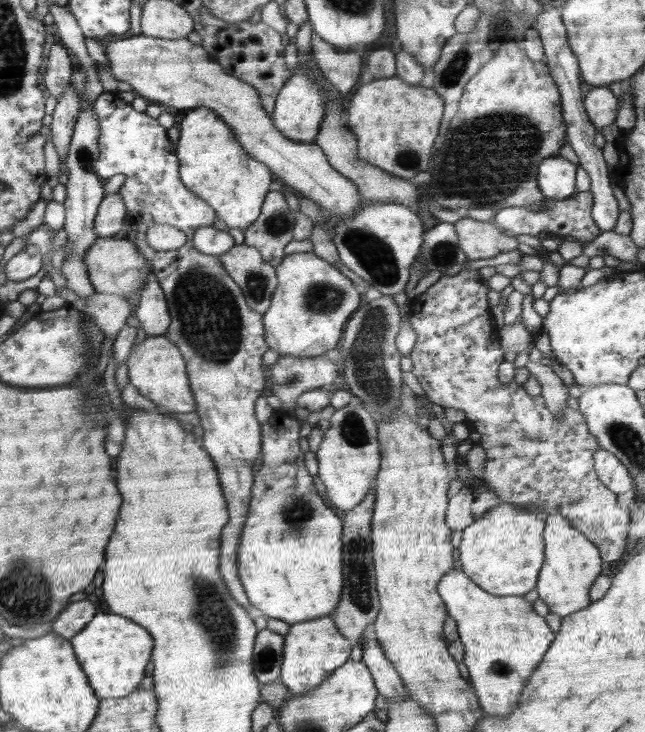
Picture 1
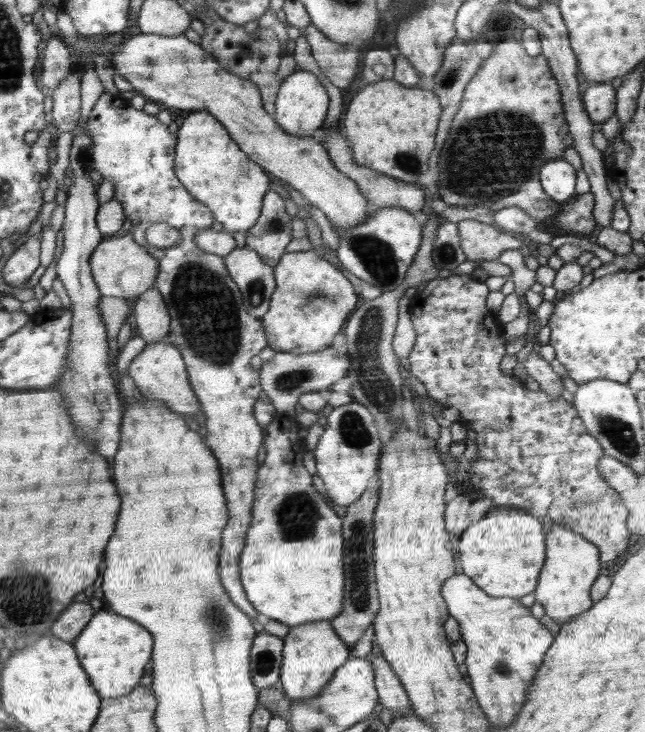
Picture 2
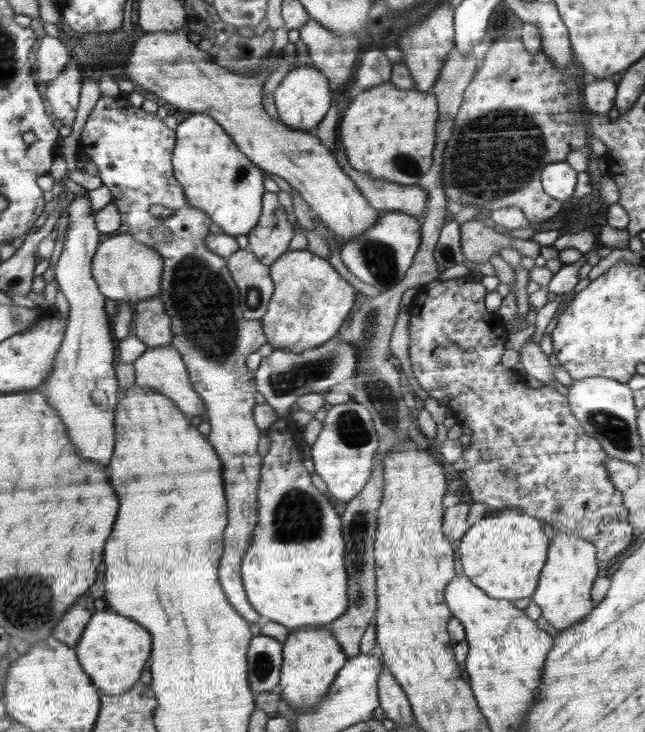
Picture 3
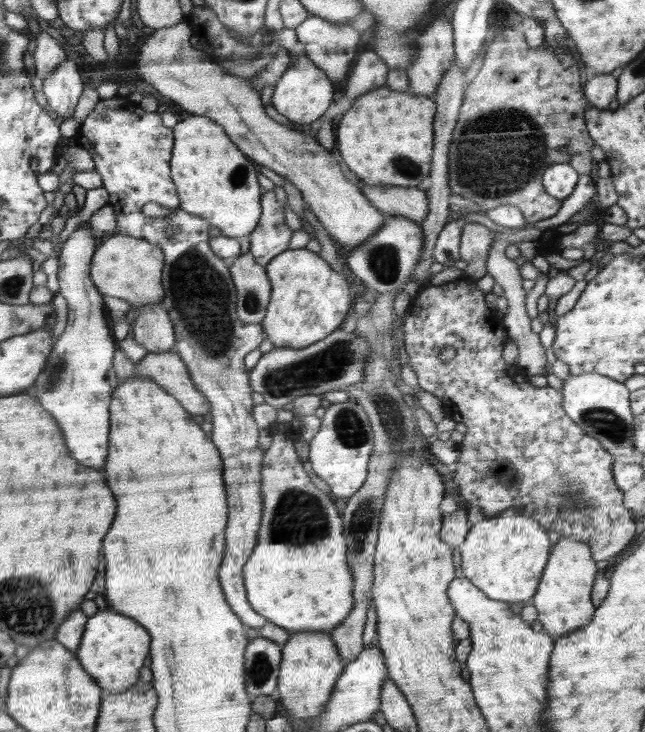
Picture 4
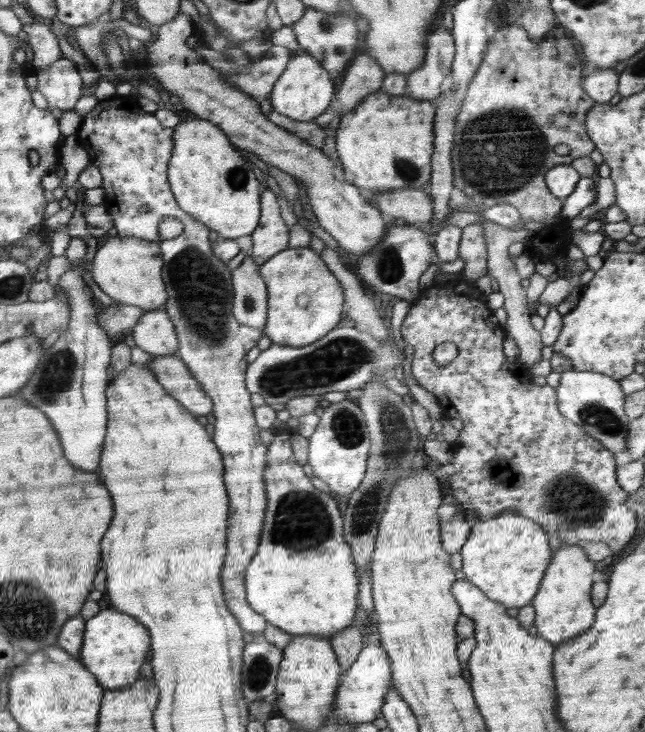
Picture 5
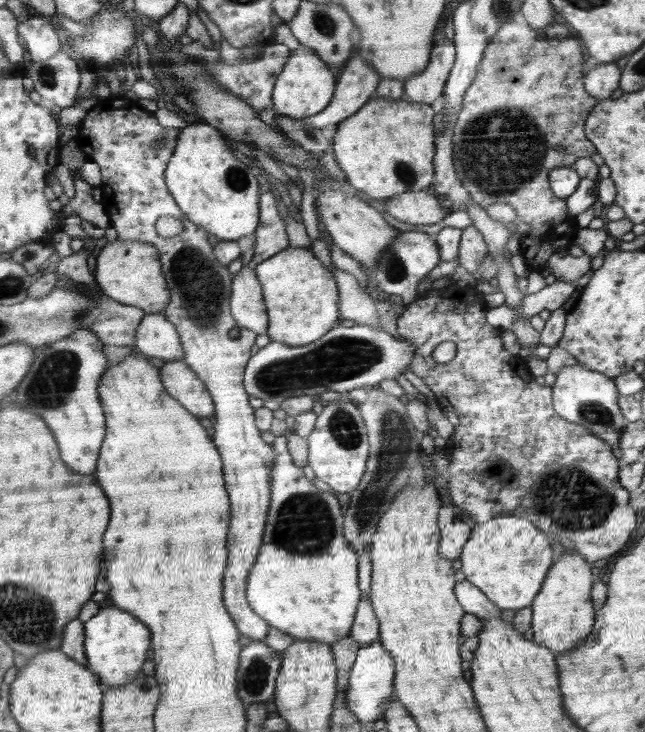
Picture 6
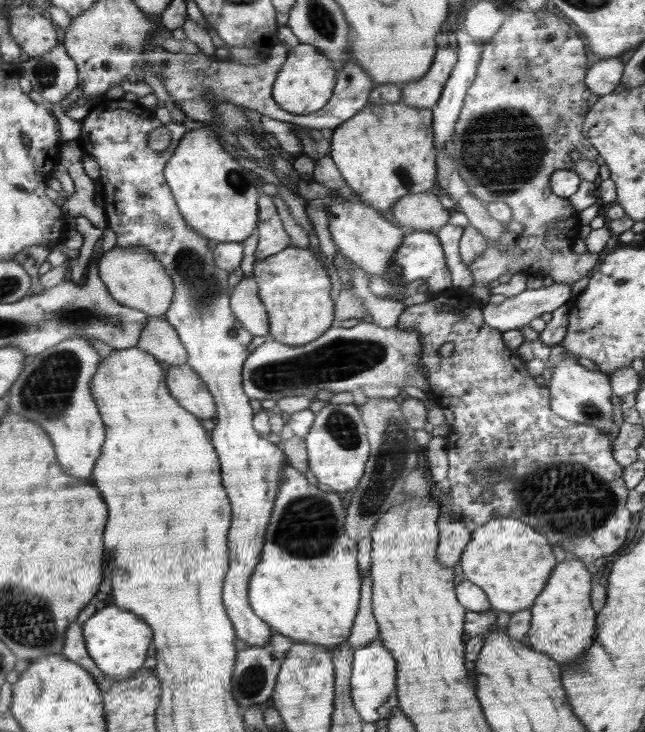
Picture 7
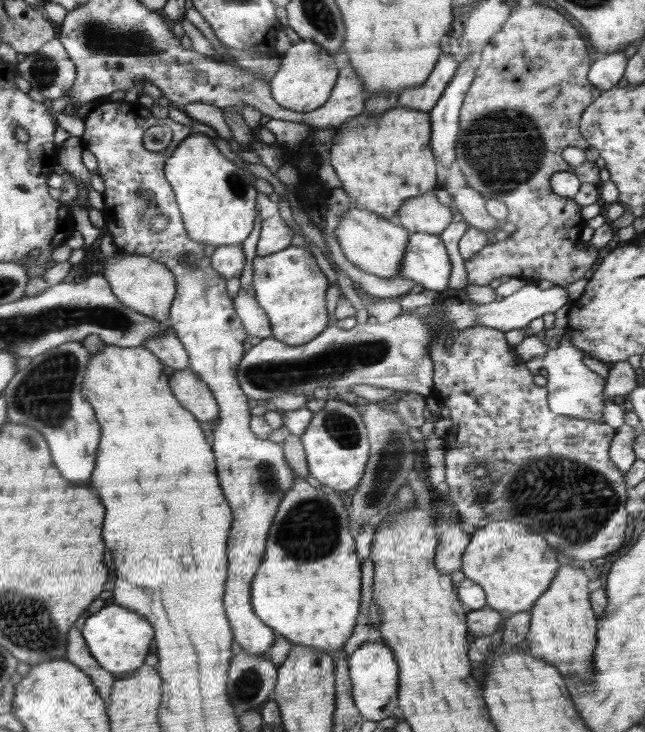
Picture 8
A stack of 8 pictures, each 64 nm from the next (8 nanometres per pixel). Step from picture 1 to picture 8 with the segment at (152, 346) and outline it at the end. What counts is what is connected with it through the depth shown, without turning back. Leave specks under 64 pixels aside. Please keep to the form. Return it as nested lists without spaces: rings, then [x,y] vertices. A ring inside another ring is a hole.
[[[189,368],[174,371],[169,376],[172,395],[178,402],[202,422],[214,420],[218,416],[218,404],[214,402],[214,392],[195,371]]]

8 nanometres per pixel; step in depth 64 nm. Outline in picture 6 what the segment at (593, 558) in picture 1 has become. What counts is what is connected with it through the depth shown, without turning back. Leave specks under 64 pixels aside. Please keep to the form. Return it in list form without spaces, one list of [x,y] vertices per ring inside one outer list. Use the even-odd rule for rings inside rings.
[[[561,550],[560,562],[551,567],[552,574],[548,574],[548,582],[543,582],[544,590],[539,590],[540,598],[536,598],[536,606],[531,606],[532,636],[537,643],[562,655],[582,644],[595,626],[597,612],[590,600],[594,582],[590,578],[592,574],[586,559],[576,551]]]

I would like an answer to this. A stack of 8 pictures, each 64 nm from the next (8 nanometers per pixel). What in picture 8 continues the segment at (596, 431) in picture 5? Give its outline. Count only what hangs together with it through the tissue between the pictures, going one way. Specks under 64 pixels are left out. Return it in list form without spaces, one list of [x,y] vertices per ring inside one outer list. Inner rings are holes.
[[[566,328],[558,348],[549,349],[542,358],[544,360],[543,368],[547,371],[548,376],[545,388],[550,392],[550,398],[548,398],[550,409],[562,416],[602,422],[602,408],[604,408],[602,394],[604,394],[604,386],[607,385],[606,379],[600,378],[597,373],[594,374],[583,364],[582,358],[585,354],[572,345],[570,334],[572,332]]]

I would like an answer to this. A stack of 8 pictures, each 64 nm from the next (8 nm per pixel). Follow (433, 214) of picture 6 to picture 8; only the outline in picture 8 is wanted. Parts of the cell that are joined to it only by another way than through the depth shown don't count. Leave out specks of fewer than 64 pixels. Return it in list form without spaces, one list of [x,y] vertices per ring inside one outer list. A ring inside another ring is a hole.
[[[434,192],[408,197],[404,206],[400,205],[400,214],[395,221],[410,233],[426,233],[439,235],[450,225],[452,212],[444,204],[438,204]]]

